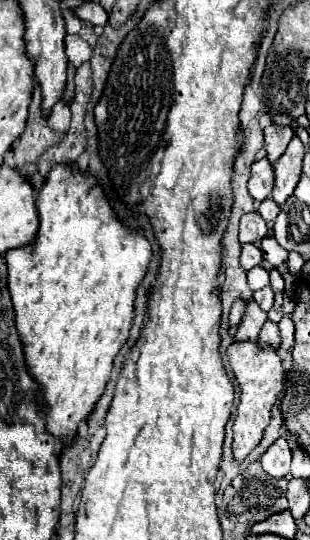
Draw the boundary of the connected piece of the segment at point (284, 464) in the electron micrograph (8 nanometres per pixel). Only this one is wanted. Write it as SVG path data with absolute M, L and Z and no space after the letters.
M280 436L260 458L262 468L272 478L282 478L290 472L290 448L284 436Z

